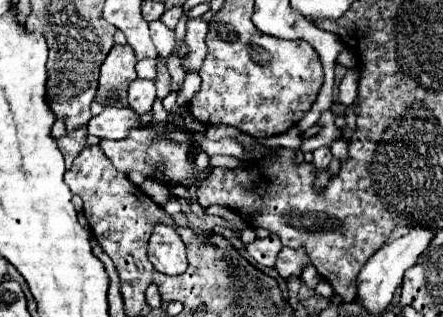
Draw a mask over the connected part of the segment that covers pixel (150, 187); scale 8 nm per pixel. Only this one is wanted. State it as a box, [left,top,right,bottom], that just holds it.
[140,179,172,205]

